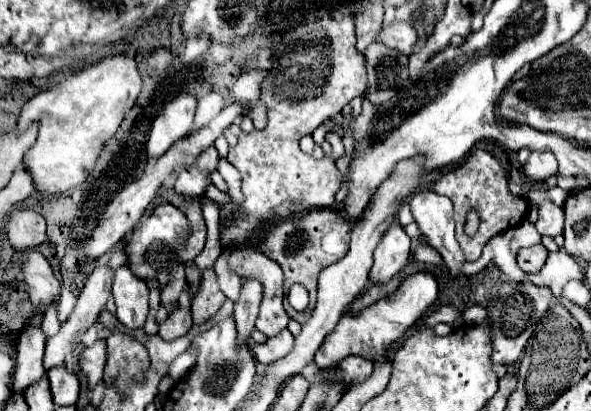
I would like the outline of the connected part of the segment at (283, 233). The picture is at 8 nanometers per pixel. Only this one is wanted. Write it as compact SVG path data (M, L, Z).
M307 211L307 215L295 215L295 219L287 219L285 223L277 223L275 227L269 227L263 233L263 247L261 251L281 265L285 273L285 287L291 287L293 283L301 283L309 291L309 307L305 311L295 311L285 301L285 311L291 319L297 319L303 323L307 315L311 315L317 299L317 275L321 269L337 263L343 259L349 251L349 235L351 235L351 223L347 219L339 219L339 213L335 211Z

